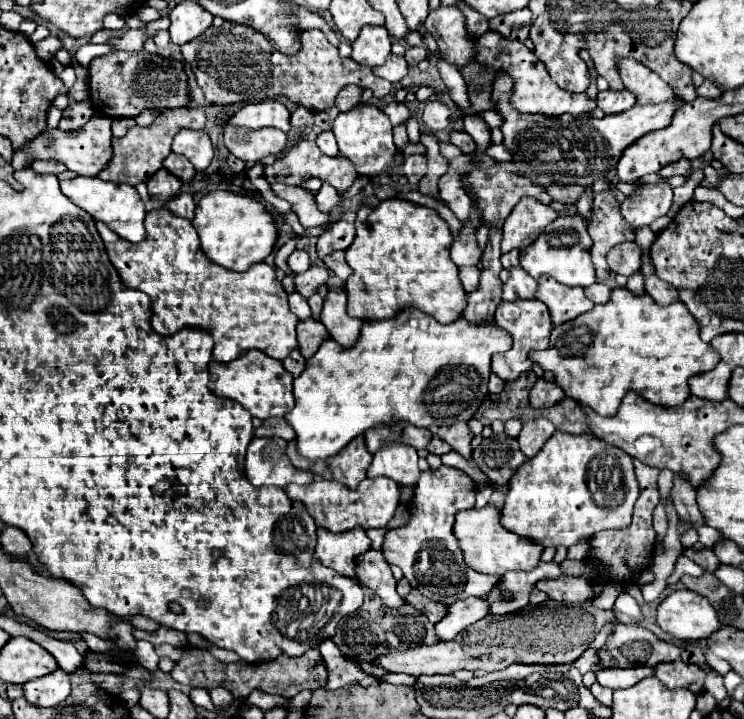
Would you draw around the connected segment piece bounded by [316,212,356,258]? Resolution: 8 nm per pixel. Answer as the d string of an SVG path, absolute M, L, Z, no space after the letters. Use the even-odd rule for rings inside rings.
M346 212L346 214L342 214L340 220L332 222L326 228L326 232L318 238L318 244L316 244L318 258L324 258L336 250L346 250L352 244L354 236L356 236L354 218L356 218L354 212Z

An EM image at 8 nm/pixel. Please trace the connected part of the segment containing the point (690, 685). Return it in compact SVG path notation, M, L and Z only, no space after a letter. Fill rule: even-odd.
M682 660L662 662L660 666L656 666L654 676L670 690L686 688L686 690L692 690L696 696L700 696L704 692L706 672L700 670L700 666L692 666Z

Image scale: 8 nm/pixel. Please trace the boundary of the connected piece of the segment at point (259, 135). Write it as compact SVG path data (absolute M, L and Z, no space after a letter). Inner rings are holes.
M224 126L224 144L236 158L256 164L266 156L280 156L288 146L288 136L276 128L248 130Z

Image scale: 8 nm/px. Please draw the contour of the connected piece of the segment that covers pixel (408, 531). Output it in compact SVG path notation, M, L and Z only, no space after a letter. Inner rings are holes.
M440 466L438 470L426 470L414 486L414 498L410 504L410 522L406 526L388 530L382 542L382 554L388 564L402 568L404 578L412 588L420 590L424 596L450 606L456 600L468 596L482 596L500 582L500 576L488 576L470 570L452 536L452 524L458 510L474 508L476 496L474 480L458 468Z

